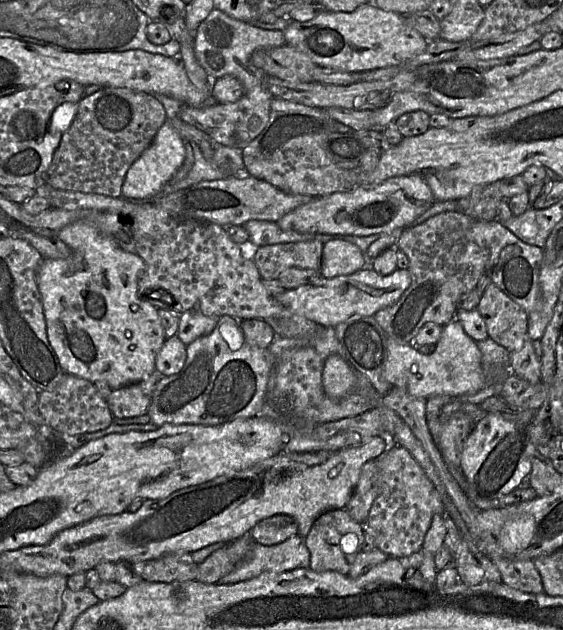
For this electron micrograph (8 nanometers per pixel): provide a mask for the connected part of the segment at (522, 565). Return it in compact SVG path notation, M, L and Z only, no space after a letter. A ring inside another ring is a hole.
M500 555L491 557L490 560L499 570L502 582L507 586L525 593L543 592L542 579L533 560L510 559Z

